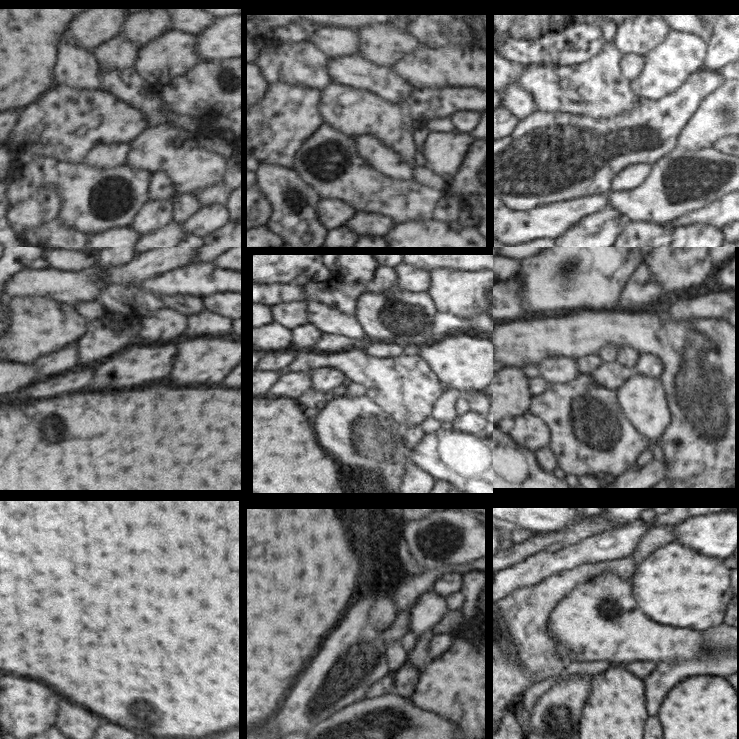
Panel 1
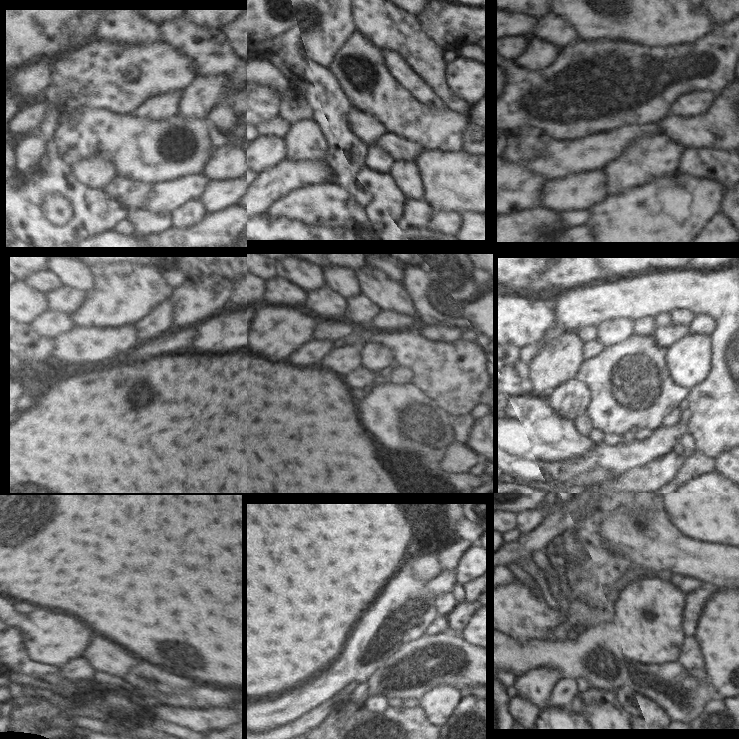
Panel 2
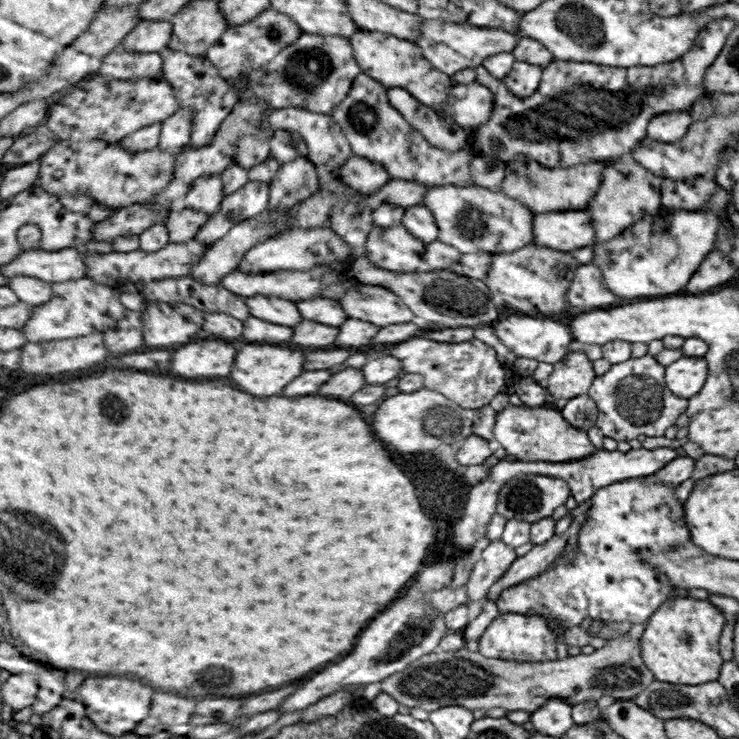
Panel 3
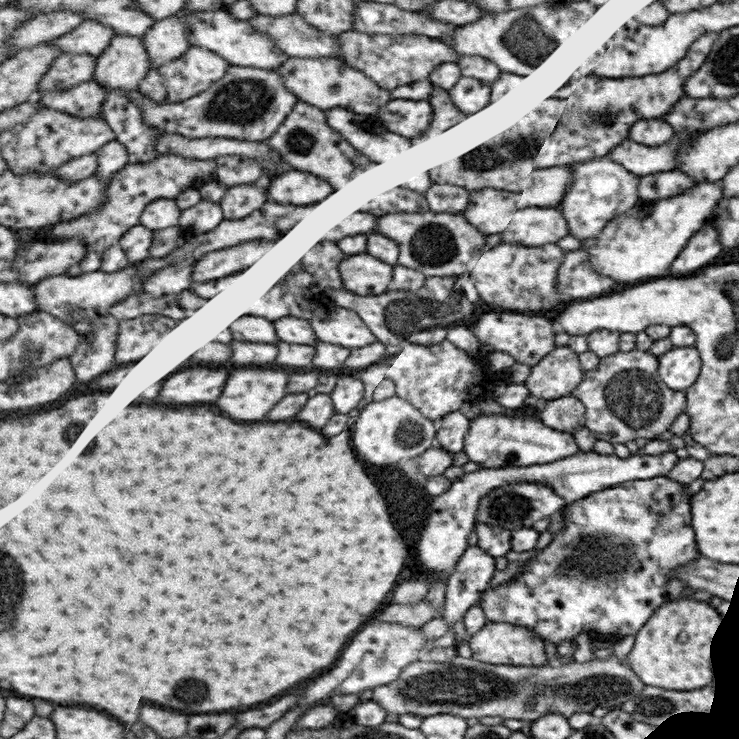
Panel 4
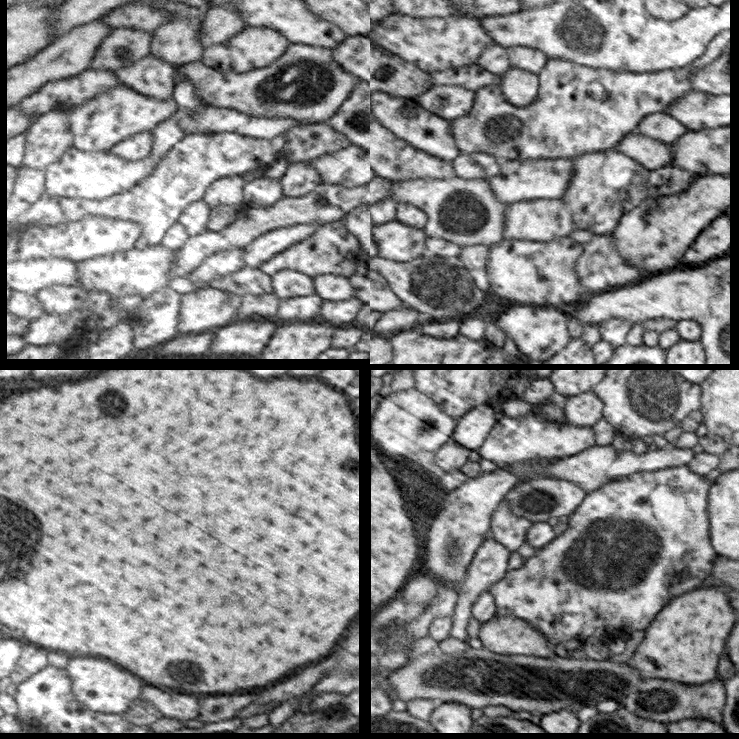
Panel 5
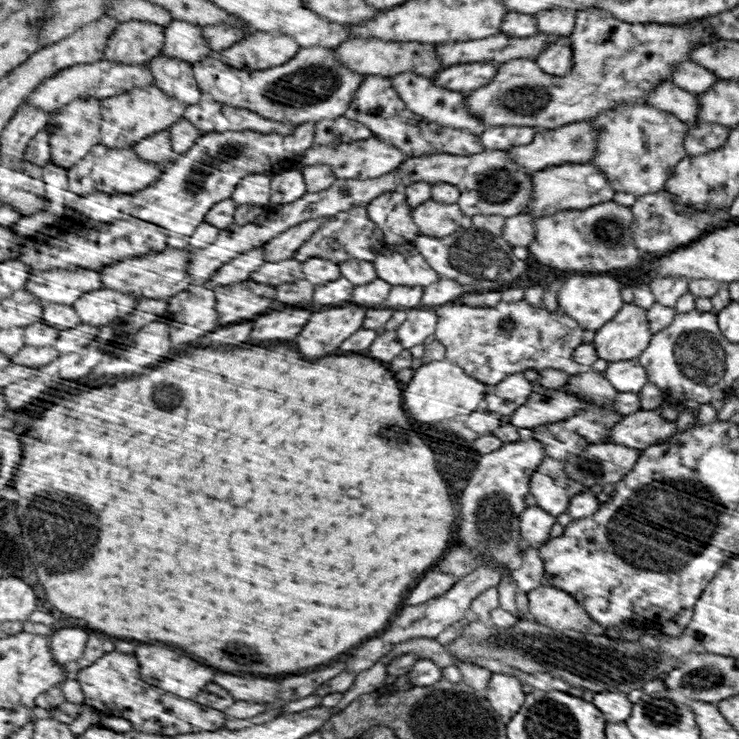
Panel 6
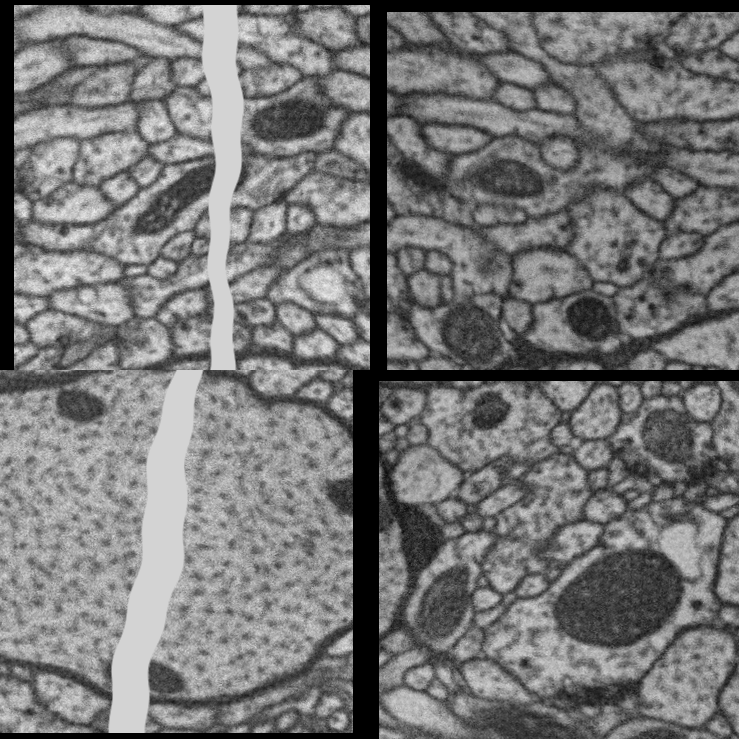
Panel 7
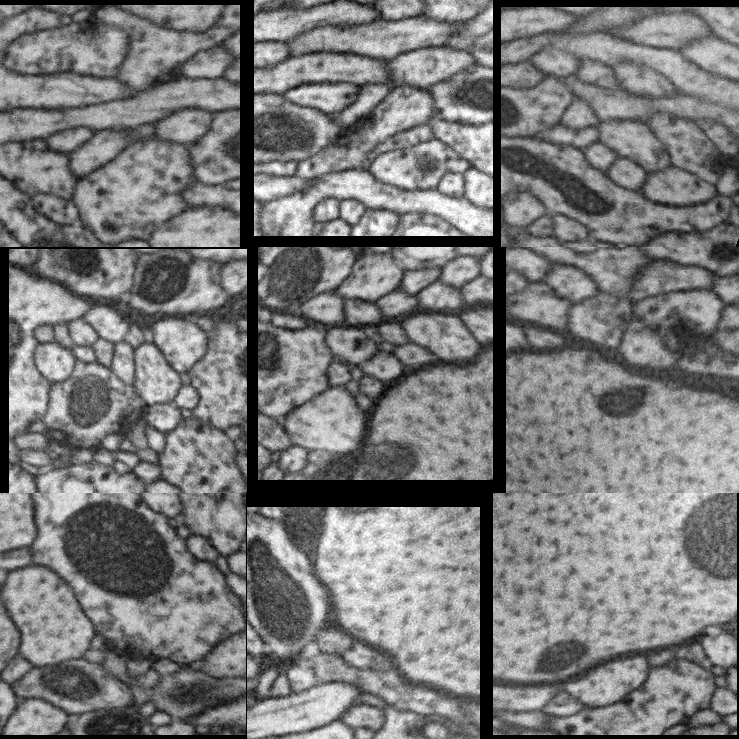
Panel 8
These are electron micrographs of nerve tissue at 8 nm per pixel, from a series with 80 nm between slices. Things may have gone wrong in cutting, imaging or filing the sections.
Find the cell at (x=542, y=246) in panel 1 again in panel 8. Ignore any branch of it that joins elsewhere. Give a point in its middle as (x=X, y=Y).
(x=205, y=236)

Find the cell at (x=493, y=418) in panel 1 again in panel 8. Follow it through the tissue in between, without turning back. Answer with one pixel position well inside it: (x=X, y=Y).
(x=154, y=381)

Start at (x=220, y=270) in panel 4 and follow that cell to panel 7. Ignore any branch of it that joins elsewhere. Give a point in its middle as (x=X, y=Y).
(x=256, y=284)

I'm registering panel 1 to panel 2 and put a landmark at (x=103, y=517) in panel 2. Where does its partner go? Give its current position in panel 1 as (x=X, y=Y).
(x=47, y=572)

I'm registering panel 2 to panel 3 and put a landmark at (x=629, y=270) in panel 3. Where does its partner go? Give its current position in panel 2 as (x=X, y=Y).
(x=639, y=226)

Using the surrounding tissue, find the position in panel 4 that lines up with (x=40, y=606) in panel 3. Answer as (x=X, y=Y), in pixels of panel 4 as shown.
(x=3, y=636)

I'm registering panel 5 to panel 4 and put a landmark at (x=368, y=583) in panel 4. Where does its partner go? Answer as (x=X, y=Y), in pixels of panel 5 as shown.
(x=379, y=571)

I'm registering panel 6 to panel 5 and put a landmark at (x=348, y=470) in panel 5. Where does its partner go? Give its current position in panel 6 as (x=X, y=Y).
(x=390, y=439)

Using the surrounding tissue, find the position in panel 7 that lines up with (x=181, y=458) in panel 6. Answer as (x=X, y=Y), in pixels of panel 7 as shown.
(x=86, y=472)

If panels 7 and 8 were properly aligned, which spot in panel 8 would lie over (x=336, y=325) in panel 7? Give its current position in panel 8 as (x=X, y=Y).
(x=419, y=276)

